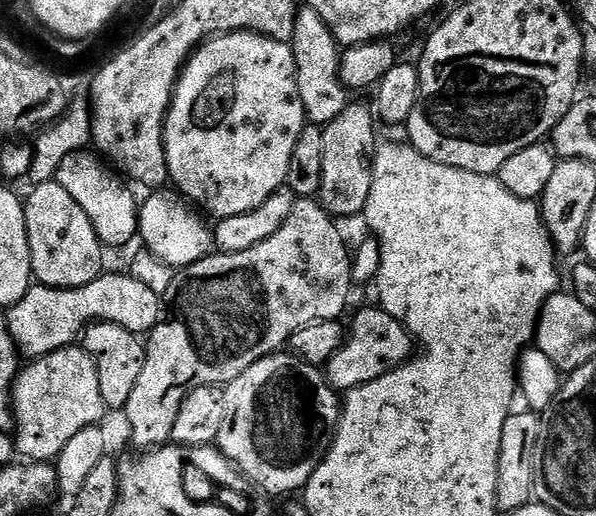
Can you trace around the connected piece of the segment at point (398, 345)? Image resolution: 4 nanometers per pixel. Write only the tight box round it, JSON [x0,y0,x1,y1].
[324,306,416,394]

